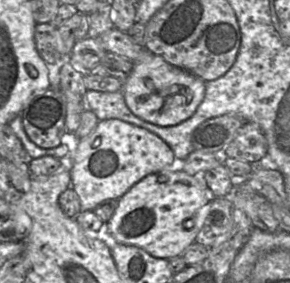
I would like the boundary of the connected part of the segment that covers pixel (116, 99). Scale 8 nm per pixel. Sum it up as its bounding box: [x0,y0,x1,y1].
[85,90,145,128]

